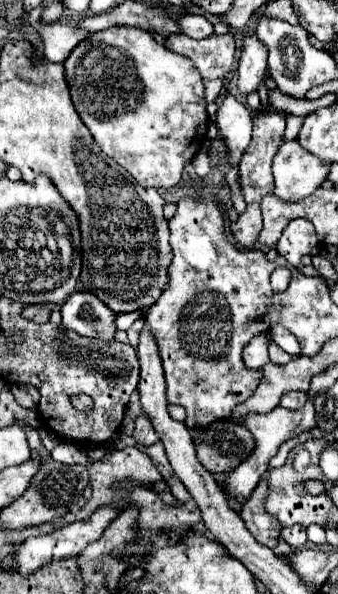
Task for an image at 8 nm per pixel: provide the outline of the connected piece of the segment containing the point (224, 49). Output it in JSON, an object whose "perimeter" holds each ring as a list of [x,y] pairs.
{"perimeter":[[[175,33],[165,39],[165,47],[189,57],[199,69],[205,83],[205,99],[213,103],[223,87],[223,77],[229,73],[235,59],[235,39],[227,35],[209,35],[205,39],[191,39]]]}

